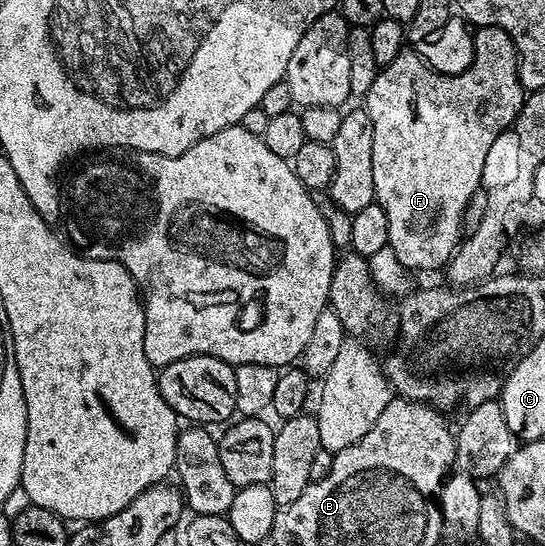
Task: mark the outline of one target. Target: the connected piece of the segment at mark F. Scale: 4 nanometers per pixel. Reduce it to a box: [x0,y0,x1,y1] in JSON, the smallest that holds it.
[365,27,525,272]

